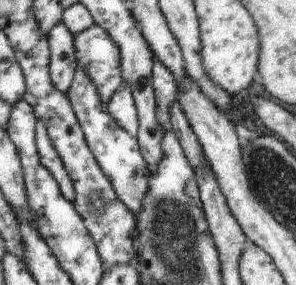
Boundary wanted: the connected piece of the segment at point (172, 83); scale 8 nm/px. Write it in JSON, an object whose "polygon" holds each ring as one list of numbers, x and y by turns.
{"polygon":[[153,56,152,87,157,103,157,120,166,132,172,131,170,108,177,99,177,81,172,72]]}

